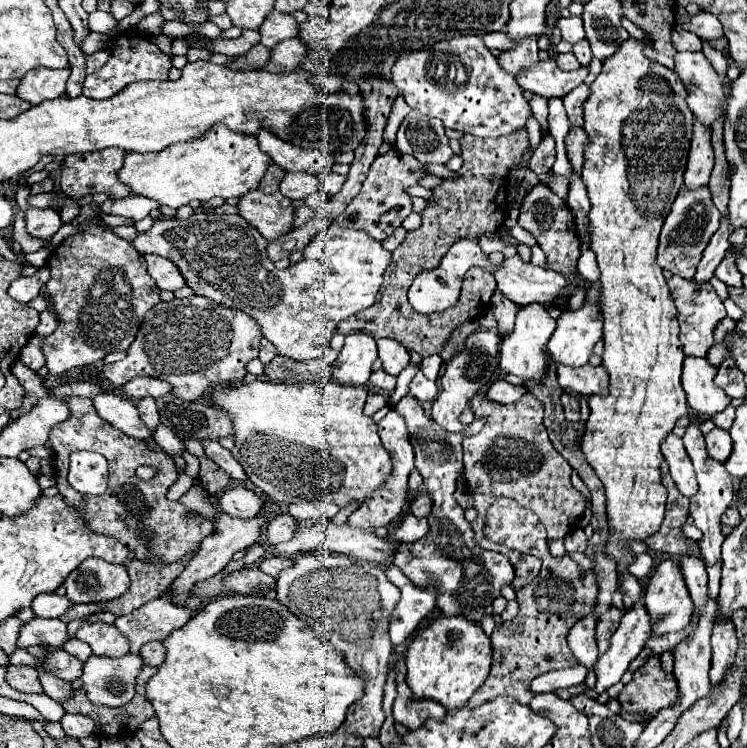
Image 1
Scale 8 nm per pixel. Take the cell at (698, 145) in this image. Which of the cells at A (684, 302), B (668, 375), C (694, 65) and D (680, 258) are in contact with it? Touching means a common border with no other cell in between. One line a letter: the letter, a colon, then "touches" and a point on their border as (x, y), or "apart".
A: apart
B: touches (687, 154)
C: touches (702, 123)
D: touches (695, 187)

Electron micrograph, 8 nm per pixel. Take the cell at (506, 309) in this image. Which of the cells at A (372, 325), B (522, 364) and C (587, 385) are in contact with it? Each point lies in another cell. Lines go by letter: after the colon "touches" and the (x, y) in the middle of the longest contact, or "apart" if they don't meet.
A: touches (491, 297)
B: touches (514, 323)
C: apart

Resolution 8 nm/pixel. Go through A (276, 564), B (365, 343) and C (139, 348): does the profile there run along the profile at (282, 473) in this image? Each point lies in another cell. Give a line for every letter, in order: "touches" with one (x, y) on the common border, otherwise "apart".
A: apart
B: touches (347, 384)
C: touches (224, 387)

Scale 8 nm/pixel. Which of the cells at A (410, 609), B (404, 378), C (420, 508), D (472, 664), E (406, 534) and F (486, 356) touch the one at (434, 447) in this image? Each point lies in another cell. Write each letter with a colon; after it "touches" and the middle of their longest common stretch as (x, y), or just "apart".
A: touches (415, 584)
B: touches (399, 399)
C: touches (431, 500)
D: touches (463, 618)
E: touches (421, 537)
F: touches (442, 427)

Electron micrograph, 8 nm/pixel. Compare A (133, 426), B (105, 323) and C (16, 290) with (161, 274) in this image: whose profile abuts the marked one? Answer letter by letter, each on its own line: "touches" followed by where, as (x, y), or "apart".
A: apart
B: touches (149, 275)
C: apart

